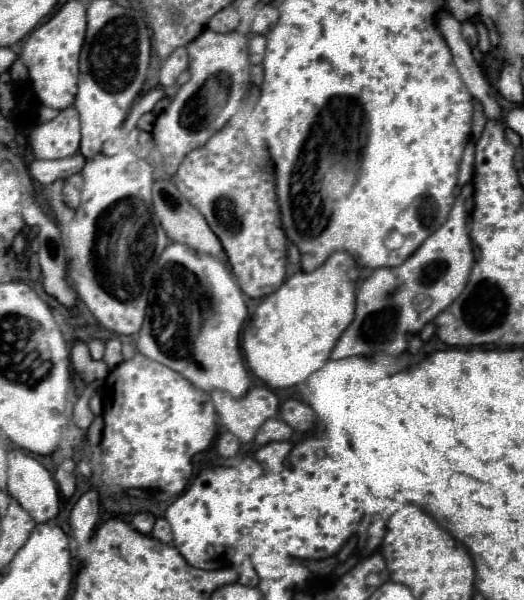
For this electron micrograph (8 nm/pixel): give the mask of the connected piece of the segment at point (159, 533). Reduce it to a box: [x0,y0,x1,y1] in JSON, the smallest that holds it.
[151,517,173,543]

